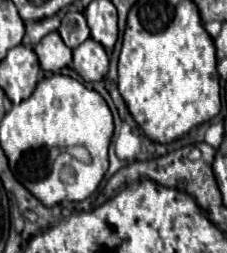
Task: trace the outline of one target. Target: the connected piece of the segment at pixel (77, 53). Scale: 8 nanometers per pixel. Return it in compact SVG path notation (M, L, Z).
M88 38L86 42L82 42L80 46L74 48L72 66L86 82L102 80L108 72L108 56L106 56L104 46L100 42Z

